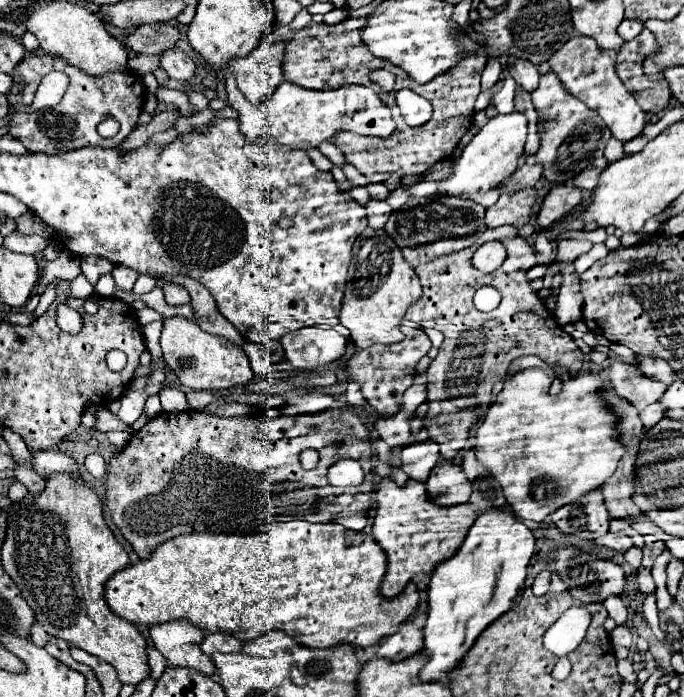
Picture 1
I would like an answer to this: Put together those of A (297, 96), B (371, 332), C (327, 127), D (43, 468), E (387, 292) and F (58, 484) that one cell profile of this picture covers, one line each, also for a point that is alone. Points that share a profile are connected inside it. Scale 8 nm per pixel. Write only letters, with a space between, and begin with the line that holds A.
A C
B E
D
F

